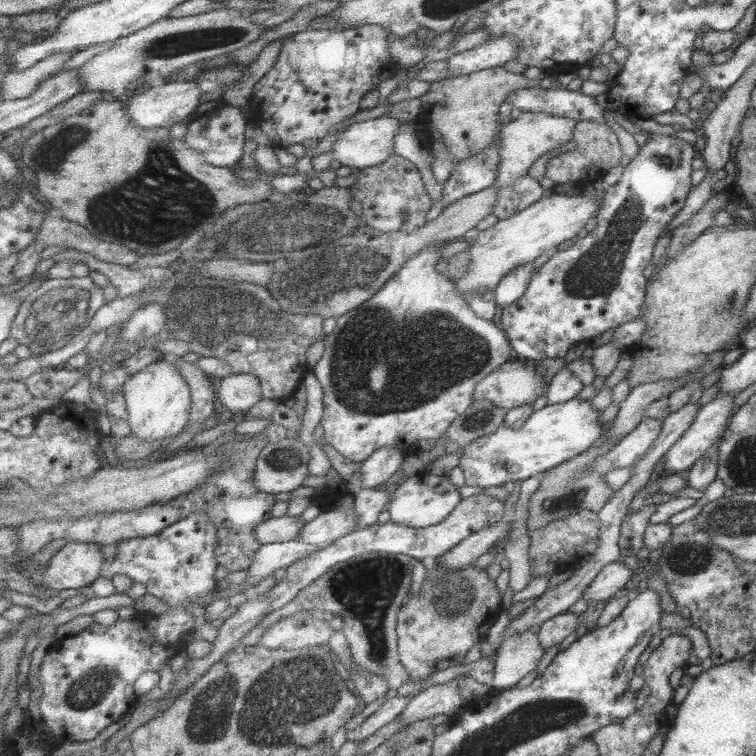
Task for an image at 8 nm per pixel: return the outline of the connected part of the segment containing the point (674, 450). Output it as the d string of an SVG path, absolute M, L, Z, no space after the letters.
M724 394L723 397L716 396L711 402L700 406L687 430L665 451L659 462L658 471L662 474L670 474L690 469L693 462L703 456L707 449L721 438L721 434L724 434L725 424L735 412L731 410L733 399L734 397L727 397Z

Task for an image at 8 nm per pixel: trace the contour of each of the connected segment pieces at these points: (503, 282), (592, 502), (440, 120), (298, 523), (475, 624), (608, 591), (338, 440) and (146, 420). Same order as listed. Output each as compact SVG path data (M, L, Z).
M534 262L512 269L501 278L496 289L493 290L497 306L503 308L507 304L513 304L521 296L529 284Z
M602 438L583 452L543 472L538 487L532 492L527 502L525 527L527 527L529 536L533 531L545 527L551 521L563 519L563 517L575 514L581 509L597 512L605 505L607 499L613 495L614 490L607 486L607 482L603 482L603 476L599 476L599 474L583 474L583 465L589 465L589 462L593 461L595 457L607 453L615 445L619 444L619 439L621 438L617 438L617 440Z
M503 66L486 68L468 75L445 77L435 81L425 93L421 113L427 114L440 140L446 145L455 164L467 161L487 151L502 128L504 121L499 117L499 105L513 90L539 85L538 79L528 79L522 73L508 72Z
M300 516L271 517L257 526L256 534L261 544L289 542L301 535L303 527L307 524Z
M475 563L457 569L453 574L445 571L443 565L433 565L425 574L420 596L410 594L398 616L400 658L412 679L427 678L431 674L445 670L451 666L461 665L467 652L479 645L489 634L489 626L495 623L495 618L501 610L502 594L495 588L495 581L489 579L485 569L479 569Z
M621 561L605 564L597 572L597 576L591 580L591 584L583 590L582 598L587 602L594 600L605 603L608 599L620 594L628 586L628 581L634 574Z
M443 240L443 244L435 244L435 246L429 246L429 248L423 250L416 258L408 261L404 265L404 268L397 275L393 276L379 292L375 293L375 296L369 298L364 305L357 306L355 310L351 310L351 312L345 313L341 318L338 318L335 332L329 334L329 338L327 338L325 356L315 366L315 370L312 370L319 379L319 382L323 384L326 394L324 401L326 410L320 426L325 429L327 442L331 446L334 446L341 454L345 455L348 460L363 463L377 449L385 448L385 446L398 448L406 455L418 452L417 442L431 440L431 438L436 440L440 436L443 436L443 434L447 434L453 421L463 416L465 411L471 408L476 398L476 386L481 380L485 380L489 376L489 373L492 373L503 362L519 358L513 352L507 335L495 327L493 321L481 318L481 315L477 314L469 306L469 302L465 301L465 298L461 298L459 292L457 292L457 284L454 278L447 278L447 276L437 270L437 263L442 260L441 248L446 243L447 240Z
M170 357L157 360L132 375L125 383L124 393L131 434L145 441L161 442L188 428L193 407L192 387Z

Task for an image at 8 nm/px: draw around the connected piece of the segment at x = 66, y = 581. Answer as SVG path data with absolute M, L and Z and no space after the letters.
M69 541L49 560L43 584L52 590L90 586L105 566L101 544Z

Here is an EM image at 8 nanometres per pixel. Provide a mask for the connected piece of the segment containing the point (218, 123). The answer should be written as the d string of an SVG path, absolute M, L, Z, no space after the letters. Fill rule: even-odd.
M223 106L221 112L211 116L209 120L202 117L199 120L191 121L185 140L192 150L204 156L205 162L231 169L237 166L237 163L243 158L245 142L248 142L247 136L245 136L248 120L241 106Z

